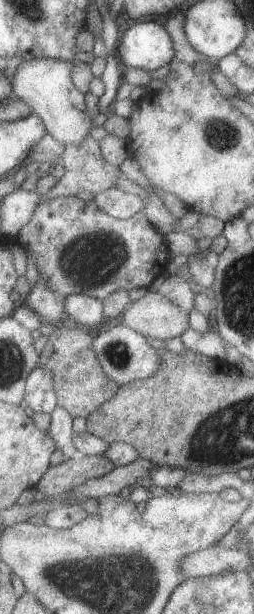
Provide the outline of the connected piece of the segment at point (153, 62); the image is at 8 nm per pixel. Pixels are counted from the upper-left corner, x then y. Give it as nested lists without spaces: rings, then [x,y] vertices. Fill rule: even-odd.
[[[157,22],[139,23],[127,30],[118,51],[127,66],[151,71],[172,64],[178,53],[167,25]]]

